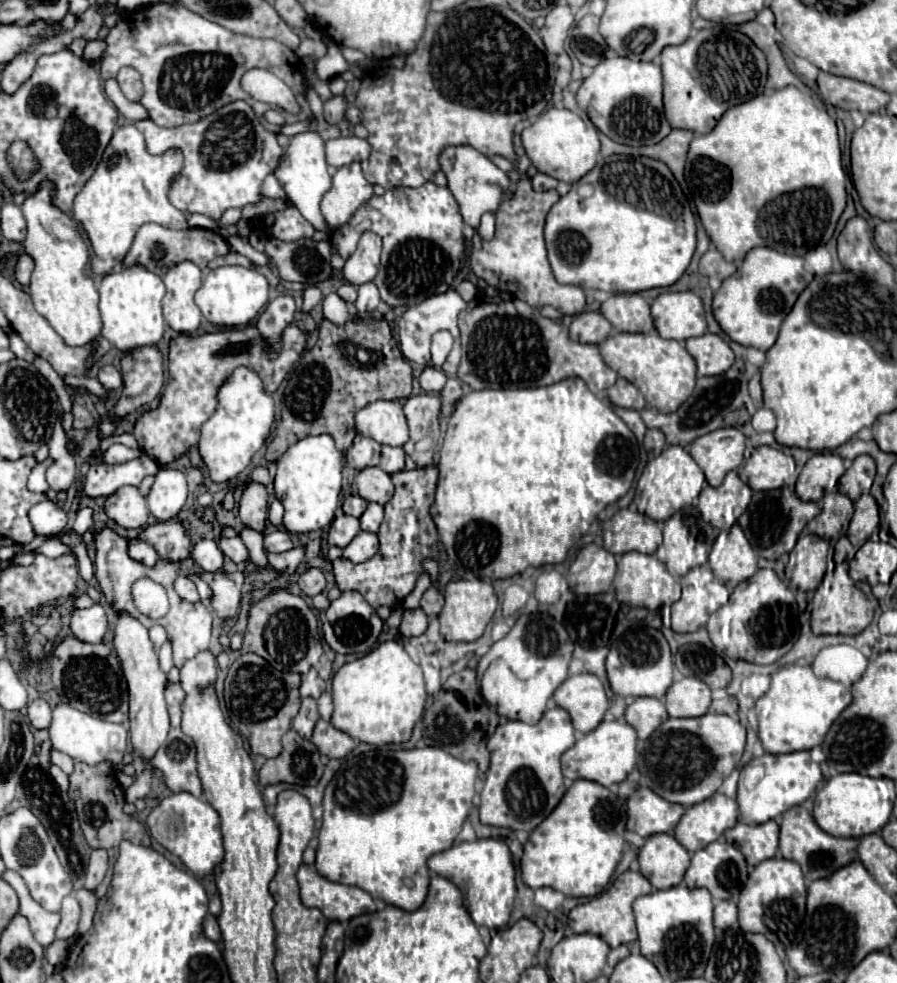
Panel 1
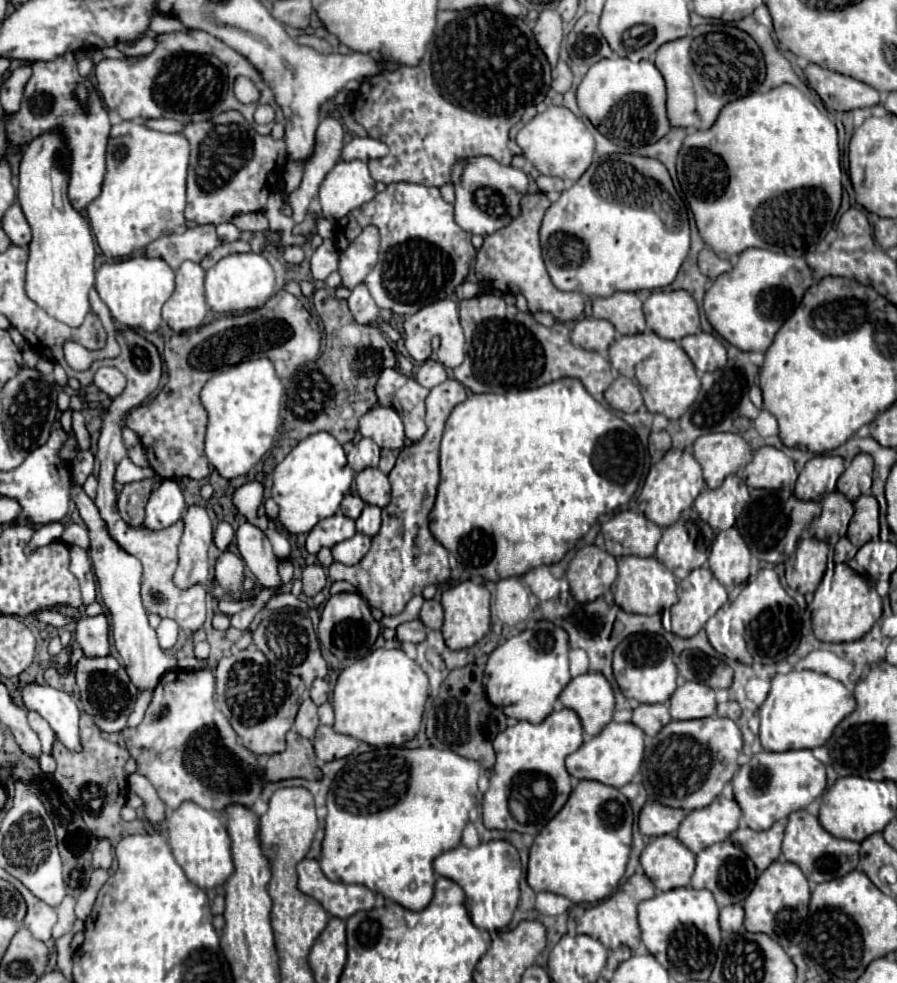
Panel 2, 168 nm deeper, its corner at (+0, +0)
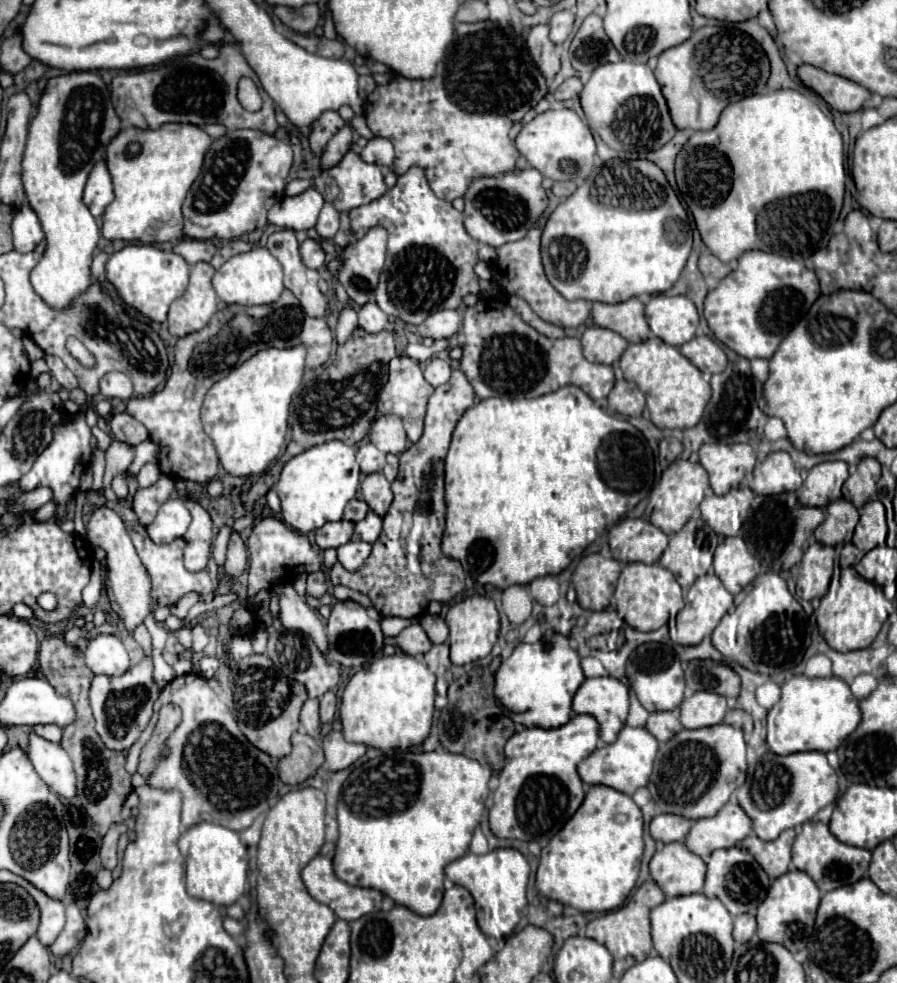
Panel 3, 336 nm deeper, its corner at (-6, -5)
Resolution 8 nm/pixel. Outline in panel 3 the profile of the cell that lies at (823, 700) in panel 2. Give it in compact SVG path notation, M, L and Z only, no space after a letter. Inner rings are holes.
M804 674L792 676L782 684L780 702L768 712L768 748L774 754L794 754L804 750L830 752L848 738L860 722L858 700L852 696L850 686L832 678L808 678Z

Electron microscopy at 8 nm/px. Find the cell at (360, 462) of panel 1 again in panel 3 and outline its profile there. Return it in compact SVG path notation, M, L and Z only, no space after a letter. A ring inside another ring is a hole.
M372 442L362 444L356 452L356 462L360 466L360 470L364 474L374 474L374 472L382 472L384 464L386 464L386 454L380 452Z

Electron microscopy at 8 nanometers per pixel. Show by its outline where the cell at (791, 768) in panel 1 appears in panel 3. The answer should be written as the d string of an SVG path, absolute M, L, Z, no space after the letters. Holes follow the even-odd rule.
M766 752L748 766L746 782L738 788L738 804L748 812L752 830L760 840L776 840L780 832L802 826L818 810L836 802L838 776L828 764L824 752L796 752L778 756Z

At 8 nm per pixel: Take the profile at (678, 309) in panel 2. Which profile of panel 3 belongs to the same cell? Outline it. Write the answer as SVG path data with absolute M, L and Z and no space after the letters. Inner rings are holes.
M658 294L652 296L644 310L650 330L662 342L670 346L680 346L694 338L700 316L690 298Z

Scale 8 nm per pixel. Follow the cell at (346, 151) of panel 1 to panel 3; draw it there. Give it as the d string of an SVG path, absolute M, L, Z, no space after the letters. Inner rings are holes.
M372 138L372 140L368 140L368 144L360 152L360 156L362 156L362 160L366 160L370 164L390 168L394 162L394 148L392 148L392 142L386 138Z

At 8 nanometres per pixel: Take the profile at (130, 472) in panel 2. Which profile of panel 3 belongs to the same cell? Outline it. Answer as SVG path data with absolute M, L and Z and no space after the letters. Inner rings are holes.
M146 438L144 442L140 442L140 444L136 446L136 458L134 458L132 466L130 466L130 472L136 476L138 470L140 470L146 462L156 462L156 460L158 460L158 446L156 446L150 438Z

